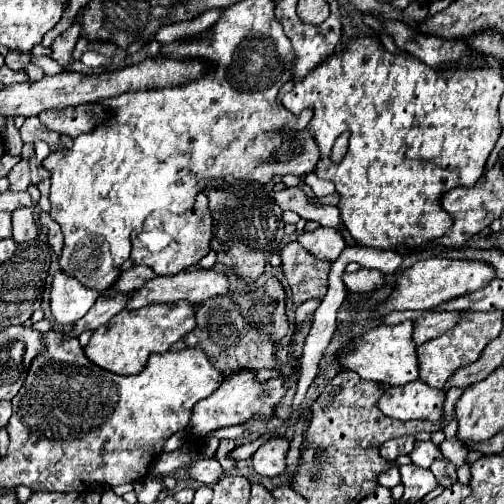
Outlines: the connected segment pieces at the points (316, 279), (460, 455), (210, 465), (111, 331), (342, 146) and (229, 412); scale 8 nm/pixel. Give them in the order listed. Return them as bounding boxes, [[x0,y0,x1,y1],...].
[[280,241,330,307],[440,437,468,467],[186,459,222,485],[84,301,196,375],[331,133,350,164],[188,369,286,439]]

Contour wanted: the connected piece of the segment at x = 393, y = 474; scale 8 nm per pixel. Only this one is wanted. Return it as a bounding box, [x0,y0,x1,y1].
[376,467,400,489]

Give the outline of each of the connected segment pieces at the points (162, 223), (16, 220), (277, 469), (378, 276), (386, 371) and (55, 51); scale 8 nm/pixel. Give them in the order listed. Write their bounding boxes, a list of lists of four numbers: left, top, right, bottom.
[[132,193,212,275],[12,207,38,243],[252,437,290,477],[342,269,384,293],[336,321,418,385],[50,25,80,71]]

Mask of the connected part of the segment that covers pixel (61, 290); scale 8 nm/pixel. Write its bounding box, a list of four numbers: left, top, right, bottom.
[50,269,100,325]

